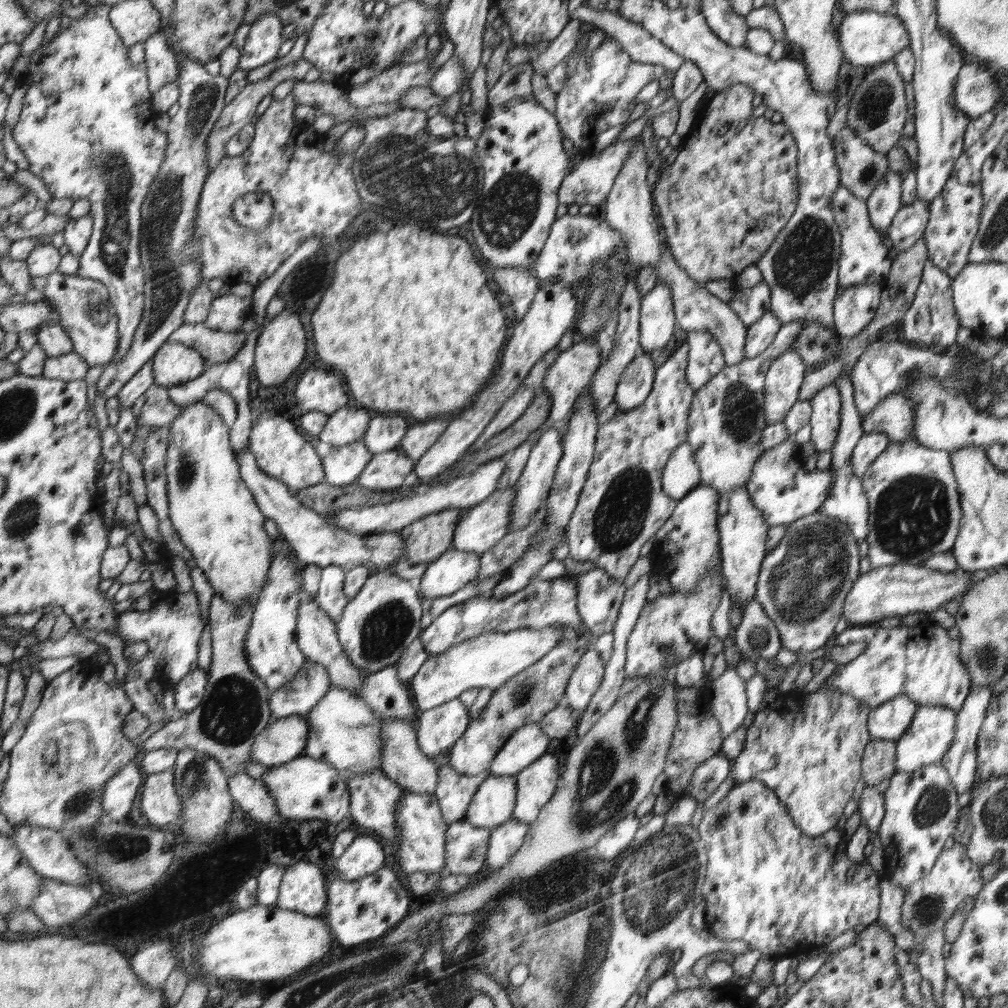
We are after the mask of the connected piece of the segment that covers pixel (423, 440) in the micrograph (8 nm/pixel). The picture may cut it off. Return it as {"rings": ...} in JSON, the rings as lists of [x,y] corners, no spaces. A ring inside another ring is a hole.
{"rings":[[[445,417],[421,421],[421,423],[409,427],[397,448],[410,456],[416,464],[417,460],[441,438],[448,426],[448,418]]]}

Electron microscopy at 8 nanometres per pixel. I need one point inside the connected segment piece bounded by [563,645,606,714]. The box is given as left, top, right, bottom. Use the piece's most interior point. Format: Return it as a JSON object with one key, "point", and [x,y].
{"point":[588,675]}

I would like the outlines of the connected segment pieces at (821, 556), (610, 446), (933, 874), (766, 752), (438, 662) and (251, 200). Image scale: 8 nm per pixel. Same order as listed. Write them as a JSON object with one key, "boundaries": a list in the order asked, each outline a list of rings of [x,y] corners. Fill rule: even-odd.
{"boundaries":[[[[814,513],[795,520],[786,526],[786,532],[777,545],[765,555],[761,564],[761,572],[757,579],[757,593],[754,598],[765,609],[770,620],[780,631],[782,648],[796,654],[807,654],[822,648],[826,640],[832,636],[838,618],[842,616],[844,598],[858,581],[858,540],[852,535],[847,524],[837,518]]],[[[684,342],[658,368],[652,394],[641,407],[616,413],[608,422],[601,424],[597,431],[596,454],[593,455],[593,463],[582,487],[580,502],[566,527],[565,536],[570,558],[578,562],[592,562],[595,568],[605,570],[614,581],[625,583],[630,568],[640,556],[640,548],[664,526],[677,506],[678,500],[668,496],[661,488],[661,478],[673,452],[682,443],[686,443],[690,404],[695,395],[685,379],[688,353],[688,345]]],[[[954,843],[950,849],[941,852],[937,858],[937,863],[931,872],[928,872],[923,879],[917,883],[912,883],[904,889],[904,902],[900,909],[899,923],[903,928],[913,932],[918,940],[926,934],[933,934],[945,926],[951,916],[958,911],[963,900],[966,898],[976,898],[981,892],[982,884],[981,866],[975,864],[967,856],[965,846],[962,843]]],[[[774,687],[768,689],[765,692],[762,702],[758,705],[757,711],[754,713],[753,722],[748,728],[748,739],[745,742],[745,748],[742,753],[734,759],[733,767],[731,768],[731,777],[736,783],[749,782],[750,779],[756,779],[762,781],[765,785],[774,789],[774,792],[780,797],[780,799],[789,807],[790,816],[796,822],[797,826],[801,828],[801,831],[806,836],[820,836],[824,835],[826,831],[832,830],[832,826],[836,826],[836,822],[840,820],[842,816],[842,810],[844,806],[848,804],[848,800],[852,798],[852,790],[854,786],[860,782],[860,760],[862,758],[862,752],[864,752],[864,746],[868,746],[870,741],[869,737],[869,715],[870,706],[866,704],[866,701],[858,700],[855,696],[846,694],[840,691],[833,691],[826,687],[820,687],[815,692],[800,694],[798,690],[791,690],[788,692],[782,692],[782,688]]],[[[560,624],[551,627],[536,629],[518,629],[506,633],[486,633],[477,638],[465,640],[457,646],[449,648],[443,654],[430,655],[429,659],[410,680],[410,688],[416,706],[423,711],[430,711],[448,703],[449,700],[458,699],[472,688],[502,687],[514,675],[519,675],[526,668],[532,667],[540,661],[546,652],[558,644],[562,635]]],[[[261,192],[242,195],[233,208],[233,215],[242,226],[262,232],[273,218],[273,200],[269,194]]]]}

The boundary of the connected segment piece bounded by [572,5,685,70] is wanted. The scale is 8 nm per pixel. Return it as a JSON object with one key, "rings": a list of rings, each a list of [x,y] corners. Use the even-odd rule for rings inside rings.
{"rings":[[[580,5],[574,12],[572,18],[580,19],[582,22],[589,22],[598,28],[605,30],[606,36],[613,36],[615,41],[628,50],[628,56],[632,62],[641,62],[642,64],[661,64],[666,70],[678,70],[685,61],[683,56],[676,54],[671,48],[668,48],[661,40],[653,37],[642,25],[626,20],[618,13],[612,13],[607,9],[594,10],[593,8]]]}

